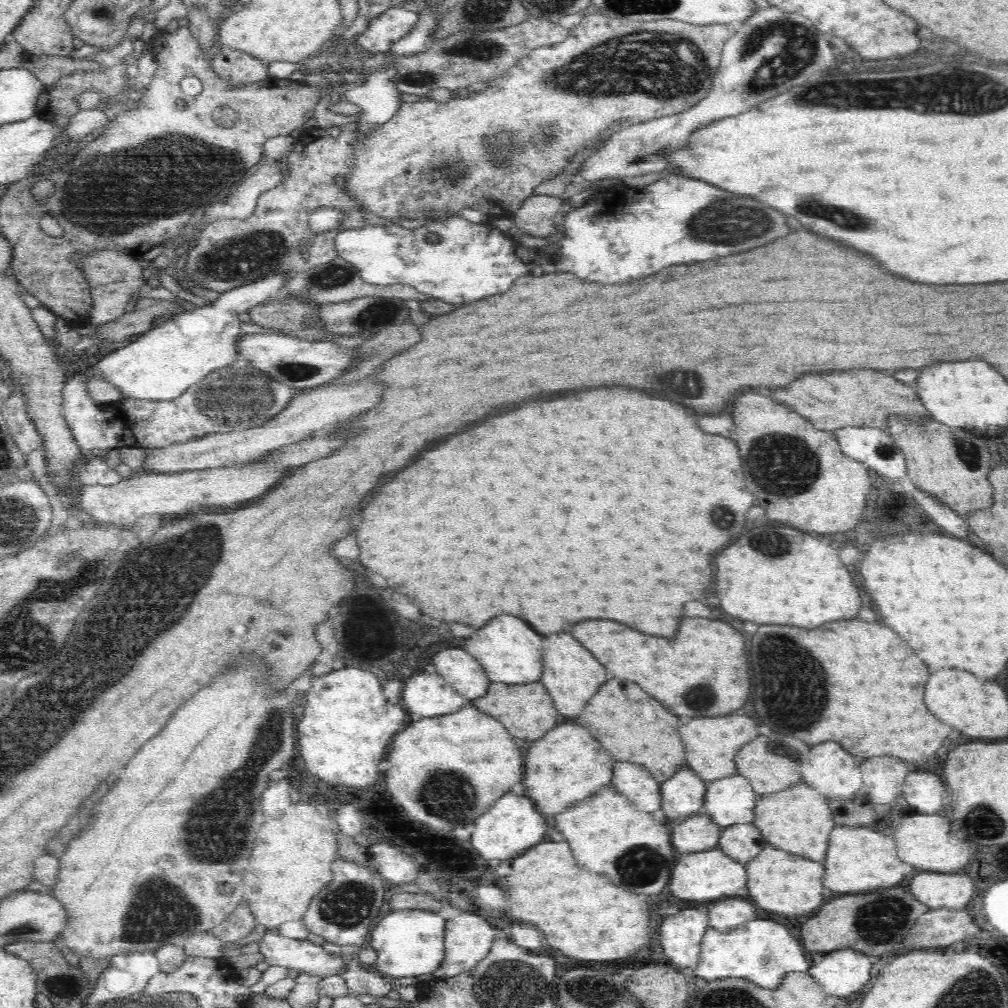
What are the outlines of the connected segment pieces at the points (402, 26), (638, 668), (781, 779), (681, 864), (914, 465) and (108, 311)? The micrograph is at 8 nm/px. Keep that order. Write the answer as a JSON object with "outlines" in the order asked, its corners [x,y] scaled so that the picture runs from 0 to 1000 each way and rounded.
{"outlines":[[[[388,6],[374,17],[365,19],[365,28],[349,39],[355,46],[368,53],[386,52],[389,44],[411,30],[415,24],[415,13],[401,9],[400,6]]],[[[679,613],[675,617],[675,627],[671,629],[671,633],[665,633],[665,635],[637,629],[633,625],[627,625],[627,623],[607,617],[607,615],[581,615],[577,619],[571,619],[567,623],[567,629],[605,667],[635,679],[639,683],[639,687],[643,687],[647,692],[657,696],[663,702],[663,706],[667,706],[671,710],[683,710],[683,712],[718,710],[718,708],[726,708],[728,704],[736,702],[742,696],[744,669],[740,669],[740,667],[744,663],[742,663],[742,653],[740,653],[738,631],[716,615]]],[[[752,730],[750,734],[746,734],[746,738],[737,740],[732,745],[729,750],[729,759],[731,768],[742,773],[750,788],[766,788],[766,786],[774,786],[792,776],[797,776],[796,770],[794,770],[794,754],[791,753],[793,753],[793,747],[790,743],[779,741],[774,735],[762,737],[760,730]]],[[[712,839],[708,843],[675,849],[671,853],[671,859],[667,861],[665,885],[671,891],[677,891],[677,893],[692,893],[692,895],[696,895],[696,893],[728,889],[740,877],[741,867],[739,858],[720,848]]],[[[891,413],[881,415],[881,429],[897,449],[900,473],[909,484],[927,490],[950,510],[984,502],[985,482],[979,472],[985,462],[978,435],[970,434],[953,424],[940,424],[929,417],[904,421]]],[[[98,248],[88,251],[73,251],[70,256],[80,268],[82,275],[86,278],[89,285],[90,305],[88,308],[88,317],[94,322],[105,321],[115,317],[125,308],[125,302],[131,300],[133,292],[137,291],[143,282],[143,275],[141,274],[141,265],[137,263],[137,257],[129,253],[118,251],[115,249]]]]}

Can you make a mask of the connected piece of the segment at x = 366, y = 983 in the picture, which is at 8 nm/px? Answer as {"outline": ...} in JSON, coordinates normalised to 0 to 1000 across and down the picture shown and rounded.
{"outline":[[[356,956],[345,958],[337,968],[343,973],[346,986],[354,989],[358,986],[368,986],[373,989],[381,989],[385,984],[394,981],[394,976],[375,964],[365,963]]]}

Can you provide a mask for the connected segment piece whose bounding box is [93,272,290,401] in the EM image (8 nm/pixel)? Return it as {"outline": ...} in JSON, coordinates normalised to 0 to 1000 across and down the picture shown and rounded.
{"outline":[[[266,270],[264,276],[230,286],[207,303],[168,313],[167,318],[139,330],[125,343],[97,353],[92,362],[93,369],[100,371],[101,377],[115,383],[121,395],[174,397],[208,369],[229,362],[236,355],[233,339],[238,333],[243,333],[238,331],[236,312],[275,294],[286,276],[287,270]]]}

